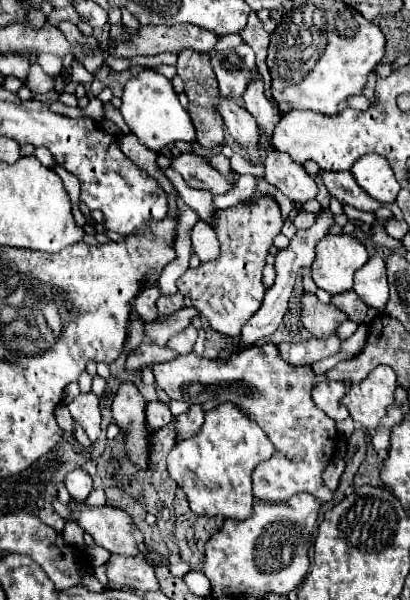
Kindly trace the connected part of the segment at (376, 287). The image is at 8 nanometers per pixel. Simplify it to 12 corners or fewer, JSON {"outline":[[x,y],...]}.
{"outline":[[383,257],[355,273],[353,291],[373,309],[389,299]]}

